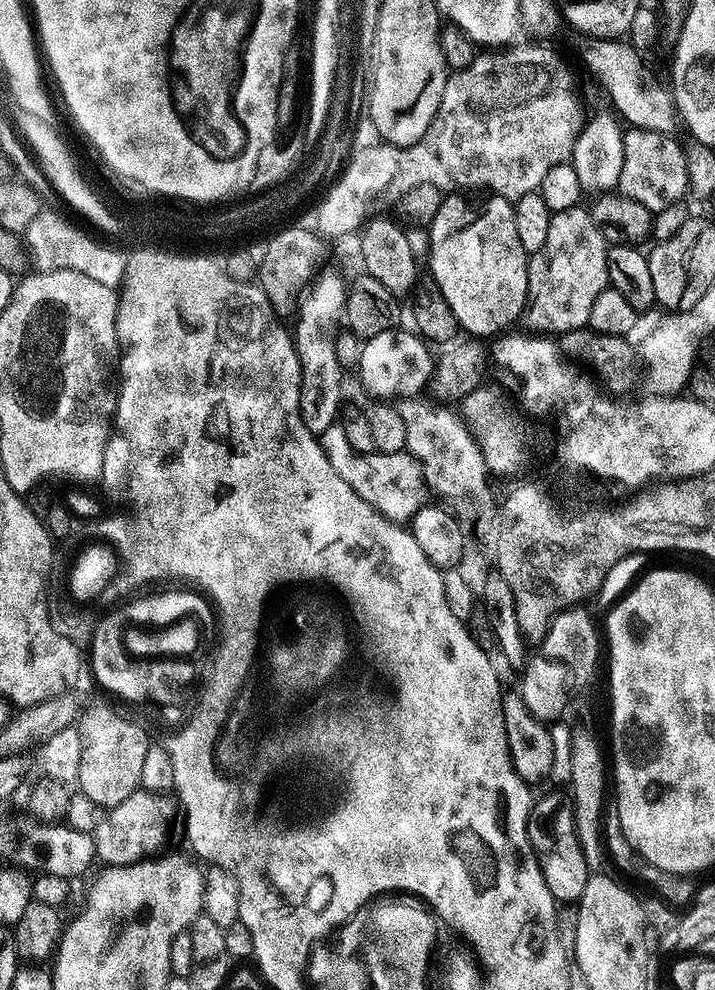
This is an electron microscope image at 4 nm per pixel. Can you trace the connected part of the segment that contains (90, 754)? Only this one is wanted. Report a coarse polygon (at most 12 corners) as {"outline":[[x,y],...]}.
{"outline":[[87,708],[79,795],[107,810],[140,788],[143,723]]}

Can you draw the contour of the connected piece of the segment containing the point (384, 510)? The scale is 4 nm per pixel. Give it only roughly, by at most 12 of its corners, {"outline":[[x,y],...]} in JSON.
{"outline":[[335,422],[318,439],[334,474],[387,520],[430,496],[409,452],[356,452]]}

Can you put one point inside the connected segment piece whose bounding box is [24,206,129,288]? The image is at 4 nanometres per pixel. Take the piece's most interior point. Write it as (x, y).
(55, 243)

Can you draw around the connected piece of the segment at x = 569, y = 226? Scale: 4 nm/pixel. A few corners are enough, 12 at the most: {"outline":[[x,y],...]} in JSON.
{"outline":[[587,207],[553,212],[522,324],[585,327],[610,245]]}

